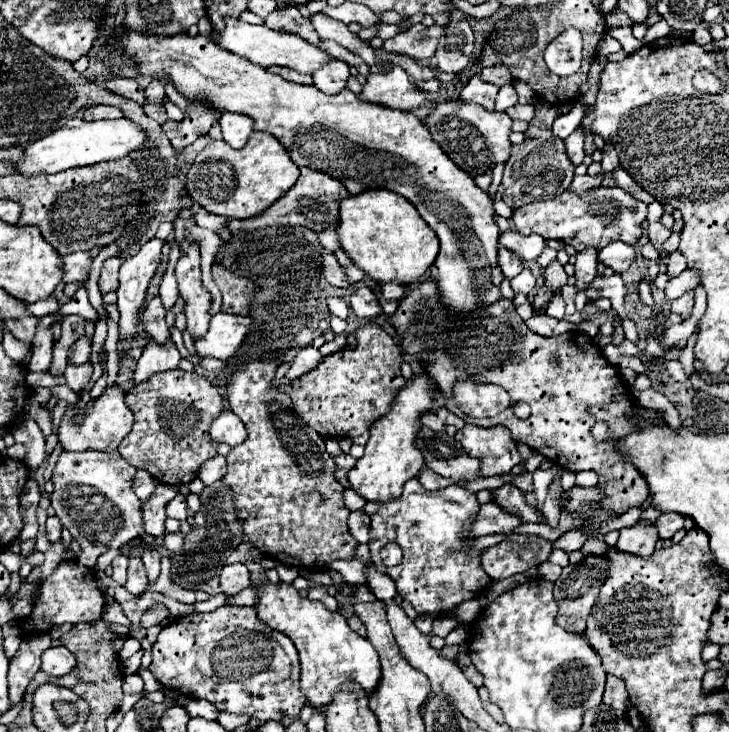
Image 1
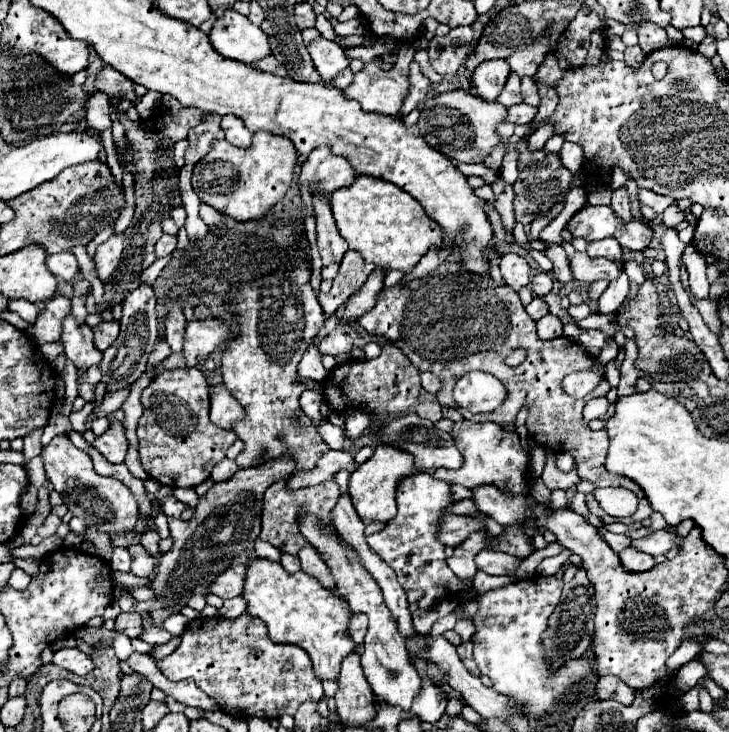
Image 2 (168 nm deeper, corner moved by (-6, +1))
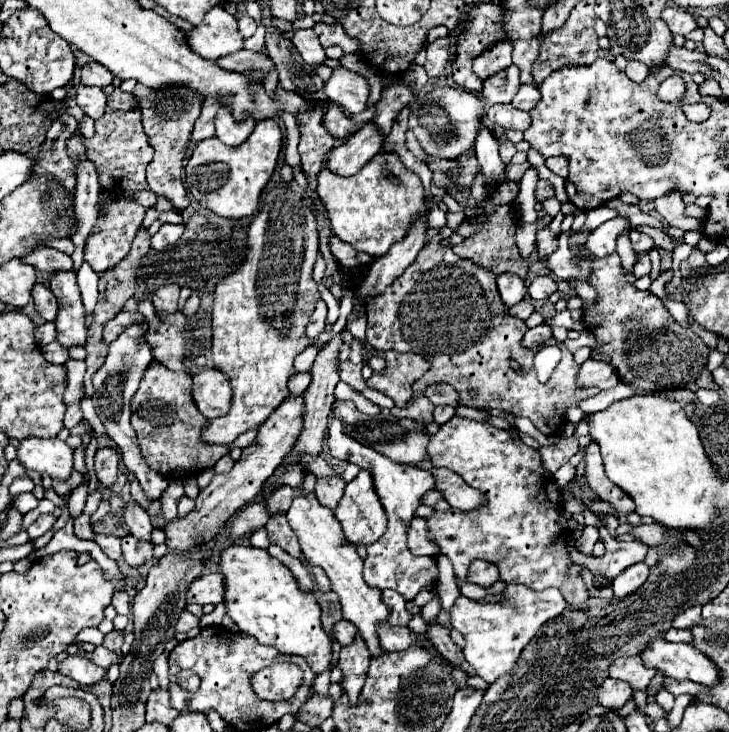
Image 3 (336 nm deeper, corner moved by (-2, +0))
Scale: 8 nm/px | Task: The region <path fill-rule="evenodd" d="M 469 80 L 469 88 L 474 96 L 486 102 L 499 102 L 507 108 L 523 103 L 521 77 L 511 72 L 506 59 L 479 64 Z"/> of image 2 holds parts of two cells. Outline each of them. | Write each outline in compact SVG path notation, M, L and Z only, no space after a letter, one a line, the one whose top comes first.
M506 59L488 60L477 66L470 76L470 89L486 102L496 102L499 94L505 89L506 80L511 75Z
M511 73L508 80L506 80L505 89L499 94L496 102L499 102L502 106L507 108L523 103L520 83L521 77L518 77L517 74Z

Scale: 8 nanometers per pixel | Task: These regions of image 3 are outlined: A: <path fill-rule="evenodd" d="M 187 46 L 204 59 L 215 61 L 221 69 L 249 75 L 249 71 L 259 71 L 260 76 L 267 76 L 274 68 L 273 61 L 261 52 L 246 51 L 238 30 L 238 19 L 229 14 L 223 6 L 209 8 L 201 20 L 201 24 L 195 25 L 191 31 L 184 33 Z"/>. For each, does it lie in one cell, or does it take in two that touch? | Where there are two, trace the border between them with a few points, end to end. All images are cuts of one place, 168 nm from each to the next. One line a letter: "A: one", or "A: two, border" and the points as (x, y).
A: two, border (243, 49), (240, 48), (233, 53), (220, 56), (215, 61)

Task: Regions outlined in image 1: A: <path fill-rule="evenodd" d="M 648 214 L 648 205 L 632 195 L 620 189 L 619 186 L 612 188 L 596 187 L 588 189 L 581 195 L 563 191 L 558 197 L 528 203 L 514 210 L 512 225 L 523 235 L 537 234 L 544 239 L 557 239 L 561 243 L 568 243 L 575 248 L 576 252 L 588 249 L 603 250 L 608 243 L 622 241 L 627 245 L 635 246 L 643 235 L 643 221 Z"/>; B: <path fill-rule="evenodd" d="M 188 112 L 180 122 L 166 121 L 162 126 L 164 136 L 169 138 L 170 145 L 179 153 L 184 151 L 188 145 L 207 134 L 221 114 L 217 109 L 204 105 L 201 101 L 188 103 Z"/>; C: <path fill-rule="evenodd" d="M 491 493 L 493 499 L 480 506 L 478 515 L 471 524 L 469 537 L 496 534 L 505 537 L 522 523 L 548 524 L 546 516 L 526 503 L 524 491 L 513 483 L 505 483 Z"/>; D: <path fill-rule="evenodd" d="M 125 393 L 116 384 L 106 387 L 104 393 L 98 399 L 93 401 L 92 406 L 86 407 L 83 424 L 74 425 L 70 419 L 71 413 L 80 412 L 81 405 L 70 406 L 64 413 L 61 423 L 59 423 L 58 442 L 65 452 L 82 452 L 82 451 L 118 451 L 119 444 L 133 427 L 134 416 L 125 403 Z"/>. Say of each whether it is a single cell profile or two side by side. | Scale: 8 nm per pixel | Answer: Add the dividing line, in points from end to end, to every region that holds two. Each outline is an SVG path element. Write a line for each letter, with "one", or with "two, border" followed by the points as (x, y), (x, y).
A: one
B: one
C: two, border (492, 501), (495, 501), (510, 514), (514, 514), (522, 522)
D: one

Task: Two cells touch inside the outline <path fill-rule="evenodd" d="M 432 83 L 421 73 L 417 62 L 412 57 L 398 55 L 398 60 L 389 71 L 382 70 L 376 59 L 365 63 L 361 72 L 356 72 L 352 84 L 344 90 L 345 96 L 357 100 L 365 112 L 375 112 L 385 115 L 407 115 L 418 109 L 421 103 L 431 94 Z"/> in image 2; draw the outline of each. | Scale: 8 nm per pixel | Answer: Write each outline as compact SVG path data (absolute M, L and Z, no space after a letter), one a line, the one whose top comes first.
M398 55L398 60L389 71L382 70L376 59L365 63L361 72L356 72L352 84L344 90L345 96L357 100L365 112L375 112L385 115L400 115L401 106L410 89L410 61L412 57Z
M410 61L410 89L403 101L400 115L407 115L412 110L418 109L421 103L431 94L432 83L427 76L421 73L419 64Z

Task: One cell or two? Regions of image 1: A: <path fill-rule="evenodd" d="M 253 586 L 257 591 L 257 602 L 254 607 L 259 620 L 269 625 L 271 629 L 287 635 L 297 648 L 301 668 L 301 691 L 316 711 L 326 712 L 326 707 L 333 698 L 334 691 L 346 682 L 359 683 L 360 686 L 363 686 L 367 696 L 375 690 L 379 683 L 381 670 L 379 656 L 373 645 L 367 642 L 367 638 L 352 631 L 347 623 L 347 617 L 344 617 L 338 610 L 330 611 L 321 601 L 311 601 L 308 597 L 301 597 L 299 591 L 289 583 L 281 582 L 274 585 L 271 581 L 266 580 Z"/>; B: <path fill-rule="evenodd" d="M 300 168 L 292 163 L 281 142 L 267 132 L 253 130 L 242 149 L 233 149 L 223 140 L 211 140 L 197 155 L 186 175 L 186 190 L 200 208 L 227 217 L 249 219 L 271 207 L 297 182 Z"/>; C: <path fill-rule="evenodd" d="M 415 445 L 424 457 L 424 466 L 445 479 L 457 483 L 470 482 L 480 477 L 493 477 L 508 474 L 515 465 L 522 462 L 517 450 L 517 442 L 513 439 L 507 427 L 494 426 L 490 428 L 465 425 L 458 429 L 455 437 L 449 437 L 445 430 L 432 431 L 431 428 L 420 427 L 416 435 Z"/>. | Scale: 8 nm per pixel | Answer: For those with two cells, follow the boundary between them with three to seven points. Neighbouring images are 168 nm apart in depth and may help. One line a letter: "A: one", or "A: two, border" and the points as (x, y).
A: one
B: one
C: two, border (453, 438), (468, 454), (478, 461), (480, 476)

